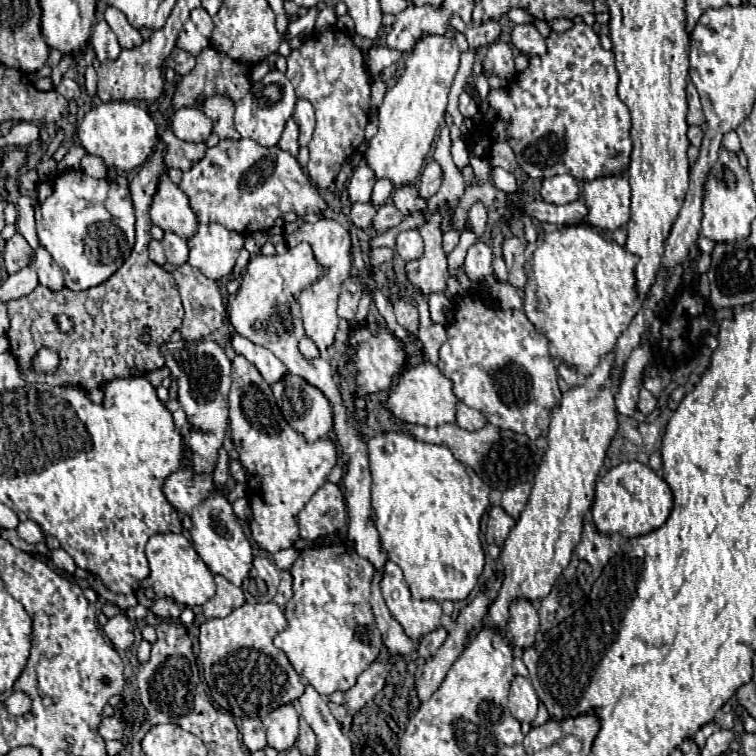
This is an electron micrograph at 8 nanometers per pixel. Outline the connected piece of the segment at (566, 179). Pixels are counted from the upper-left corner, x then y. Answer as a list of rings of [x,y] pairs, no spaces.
[[[555,175],[543,181],[541,185],[541,197],[547,203],[555,203],[555,205],[565,205],[571,201],[579,199],[579,185],[575,181],[575,177],[571,175]]]

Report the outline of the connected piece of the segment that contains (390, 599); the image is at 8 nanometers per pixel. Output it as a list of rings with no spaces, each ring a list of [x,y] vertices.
[[[391,561],[385,563],[381,591],[389,611],[401,623],[409,639],[419,641],[425,633],[439,627],[439,619],[443,615],[441,603],[435,599],[413,599],[403,571]]]

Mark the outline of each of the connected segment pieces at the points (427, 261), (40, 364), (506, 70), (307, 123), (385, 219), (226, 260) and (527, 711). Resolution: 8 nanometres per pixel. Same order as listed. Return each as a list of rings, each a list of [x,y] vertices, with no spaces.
[[[439,207],[437,213],[433,213],[421,227],[419,233],[425,243],[425,251],[421,259],[407,261],[407,277],[409,281],[421,289],[425,295],[433,291],[443,291],[447,281],[447,259],[441,245],[441,223],[447,217],[449,209]]]
[[[41,349],[33,359],[33,369],[37,373],[53,373],[57,365],[59,365],[59,357],[55,351],[49,351],[49,349]]]
[[[495,41],[489,45],[483,67],[493,73],[499,75],[503,79],[509,79],[511,75],[515,75],[515,63],[513,63],[513,51],[505,41]]]
[[[299,99],[293,117],[295,117],[295,123],[299,125],[299,147],[307,147],[315,129],[315,113],[311,103]]]
[[[389,201],[385,205],[379,205],[377,207],[377,215],[375,215],[375,221],[373,221],[373,227],[377,231],[387,231],[391,227],[397,227],[407,215],[401,213],[395,205],[391,205]]]
[[[199,225],[199,231],[189,243],[187,263],[197,267],[209,279],[221,279],[231,273],[239,251],[243,249],[243,235],[225,229],[223,225]]]
[[[517,675],[509,687],[509,711],[523,725],[523,733],[529,733],[531,721],[537,715],[537,705],[539,699],[531,683],[525,677]]]

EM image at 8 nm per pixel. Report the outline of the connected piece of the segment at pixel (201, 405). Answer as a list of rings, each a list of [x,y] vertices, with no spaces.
[[[213,339],[199,341],[169,341],[161,345],[161,355],[165,359],[165,369],[171,371],[171,379],[177,383],[177,401],[187,413],[187,419],[205,429],[205,433],[187,433],[183,437],[185,447],[191,451],[191,465],[195,471],[213,471],[217,461],[217,451],[223,445],[227,433],[227,393],[231,385],[231,361],[225,351]]]

